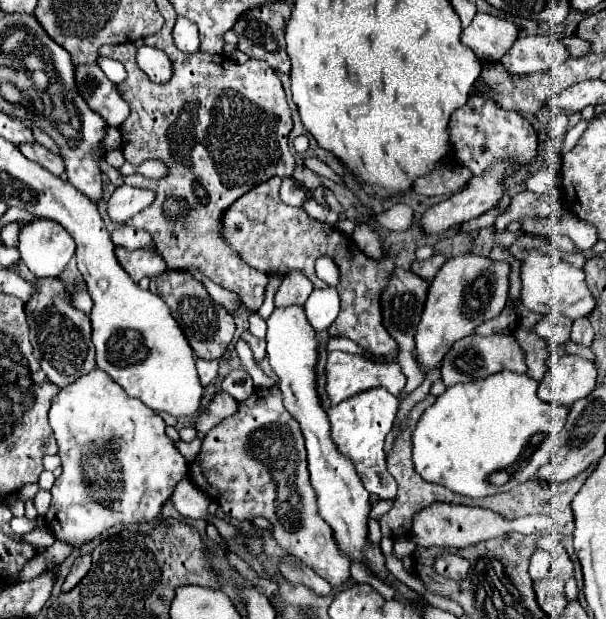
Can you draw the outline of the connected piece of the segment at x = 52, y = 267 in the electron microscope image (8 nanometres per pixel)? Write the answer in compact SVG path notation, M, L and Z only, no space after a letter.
M36 218L20 230L18 252L36 278L60 276L74 256L72 236L54 220Z

